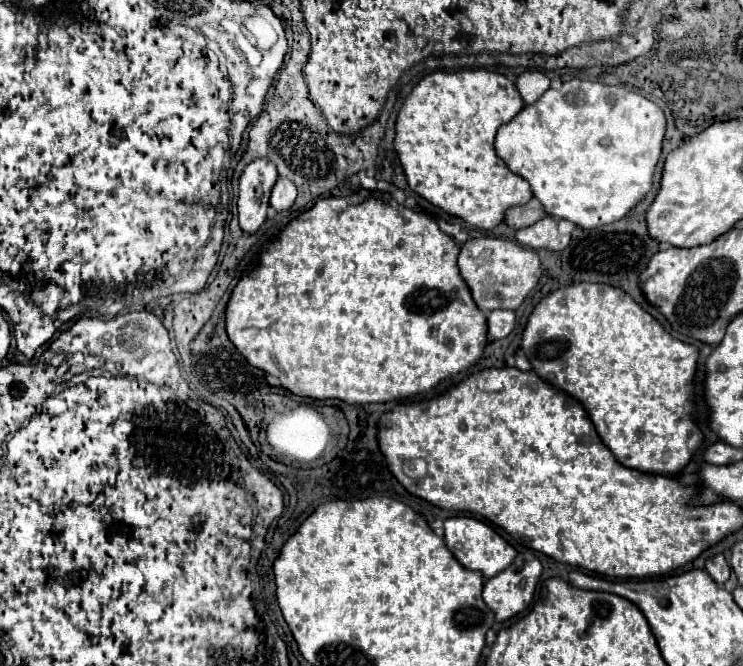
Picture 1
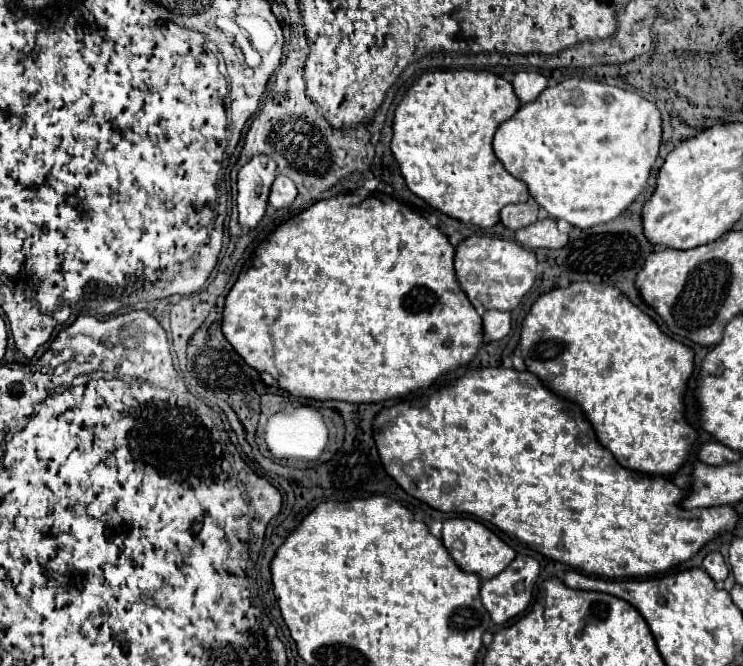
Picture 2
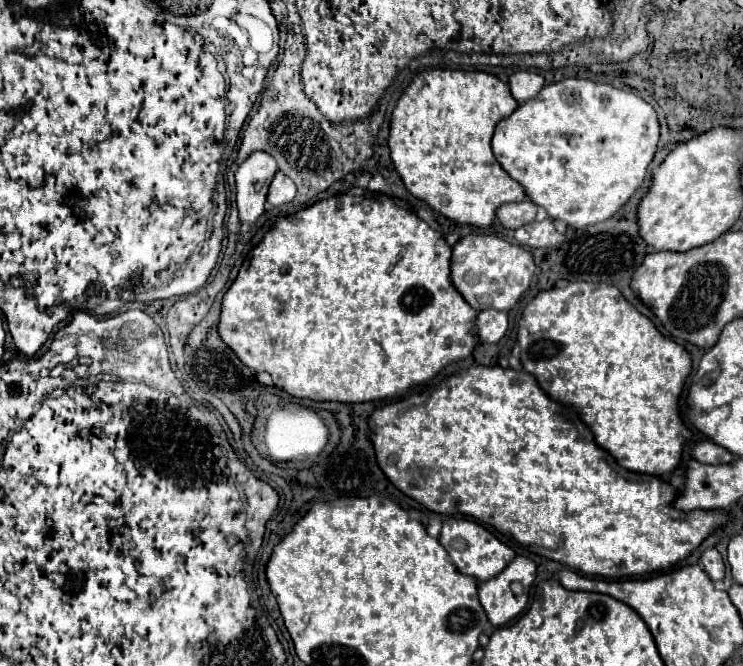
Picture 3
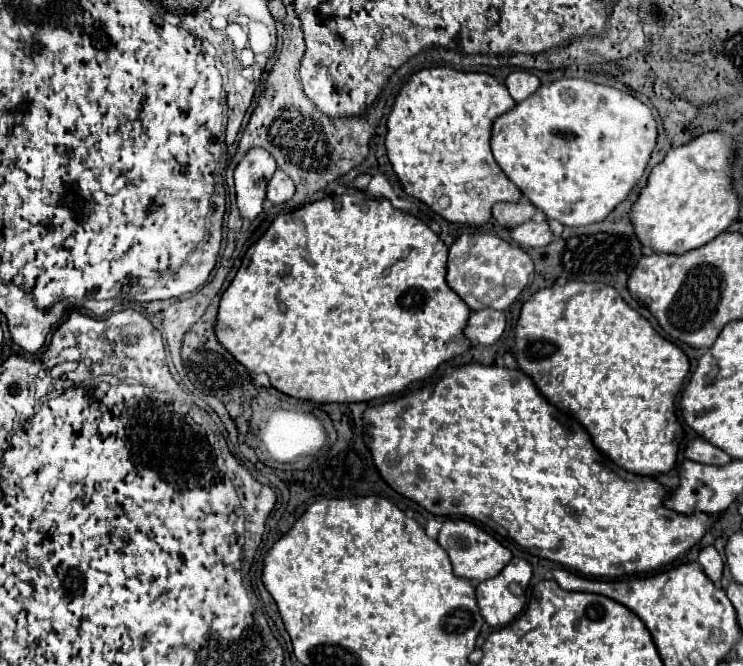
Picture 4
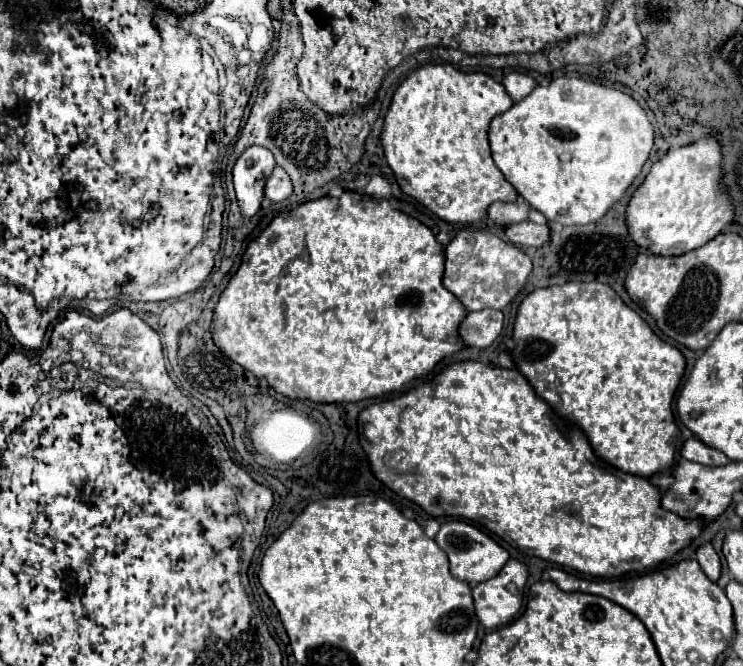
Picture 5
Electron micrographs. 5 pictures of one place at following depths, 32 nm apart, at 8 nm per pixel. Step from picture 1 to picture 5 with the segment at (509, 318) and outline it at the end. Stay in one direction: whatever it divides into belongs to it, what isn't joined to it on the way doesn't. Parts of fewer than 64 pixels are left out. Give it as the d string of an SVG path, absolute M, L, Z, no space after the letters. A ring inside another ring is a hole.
M480 310L480 312L468 312L466 320L460 326L460 336L468 346L486 348L490 346L502 332L504 316L500 310Z

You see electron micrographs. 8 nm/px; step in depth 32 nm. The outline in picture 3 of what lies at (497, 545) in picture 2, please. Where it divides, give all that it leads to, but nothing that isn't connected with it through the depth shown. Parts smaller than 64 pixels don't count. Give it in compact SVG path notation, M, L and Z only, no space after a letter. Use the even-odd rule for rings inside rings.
M450 518L444 522L442 532L440 532L440 544L446 548L450 554L452 562L462 574L476 576L480 582L490 580L492 576L500 574L514 558L514 550L502 544L492 532L488 532L482 524L468 520L468 518Z

